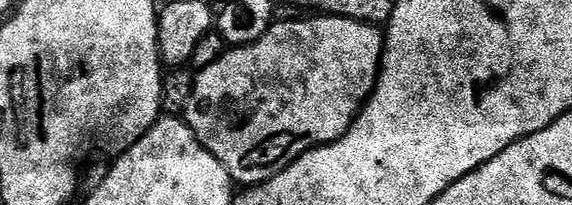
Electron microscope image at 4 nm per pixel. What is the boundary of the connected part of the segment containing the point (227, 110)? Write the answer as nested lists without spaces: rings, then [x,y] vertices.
[[[335,16],[304,17],[308,18],[293,21],[273,21],[272,27],[257,42],[251,42],[249,46],[229,49],[216,62],[201,69],[196,74],[194,92],[190,95],[190,100],[186,104],[182,117],[194,132],[197,140],[220,161],[222,168],[226,168],[233,183],[240,185],[241,182],[241,187],[260,186],[266,180],[278,176],[278,172],[285,170],[294,160],[302,157],[306,151],[314,149],[315,146],[325,146],[341,138],[350,129],[361,106],[368,101],[368,97],[372,95],[372,90],[376,86],[376,78],[380,74],[380,57],[384,54],[384,36],[379,25]]]

